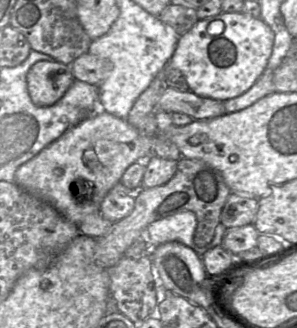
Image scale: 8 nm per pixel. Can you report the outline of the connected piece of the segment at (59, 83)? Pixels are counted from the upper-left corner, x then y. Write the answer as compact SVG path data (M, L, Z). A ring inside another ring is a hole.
M38 61L27 73L27 88L32 102L48 107L58 102L75 81L71 65L57 61Z

